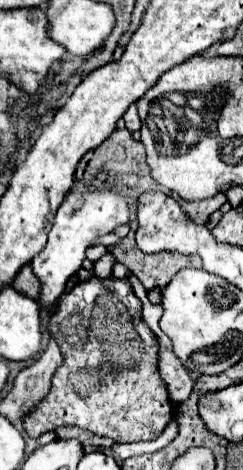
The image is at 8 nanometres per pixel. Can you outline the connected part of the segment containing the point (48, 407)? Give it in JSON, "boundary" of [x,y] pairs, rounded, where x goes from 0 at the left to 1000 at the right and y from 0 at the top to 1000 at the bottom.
{"boundary":[[[370,591],[329,600],[305,617],[247,630],[239,655],[198,685],[198,706],[239,723],[263,770],[214,804],[214,830],[99,898],[123,932],[247,906],[329,906],[469,940],[634,936],[667,923],[708,894],[708,864],[683,817],[650,796],[650,723],[584,681],[584,643],[551,630],[527,596]]]}

